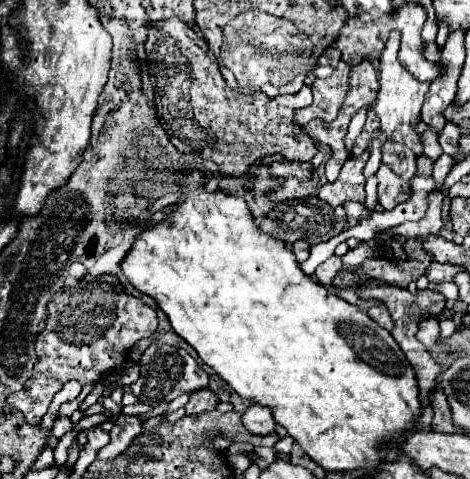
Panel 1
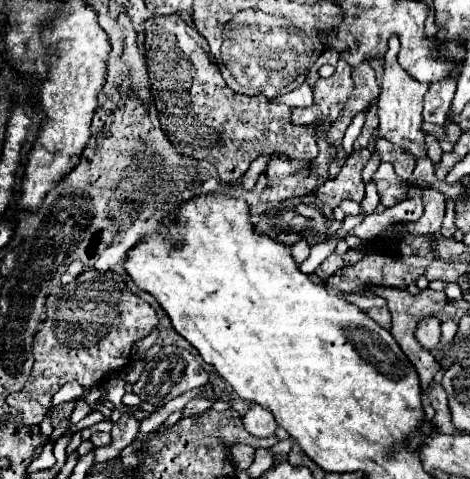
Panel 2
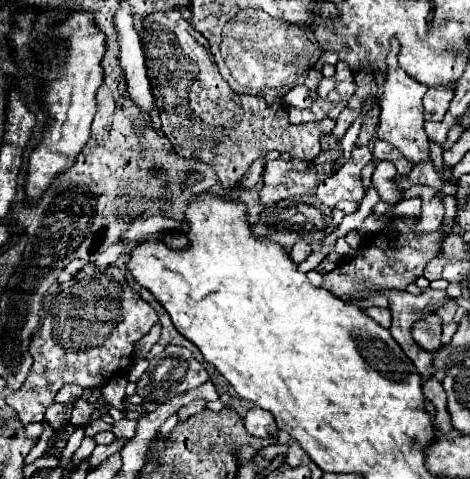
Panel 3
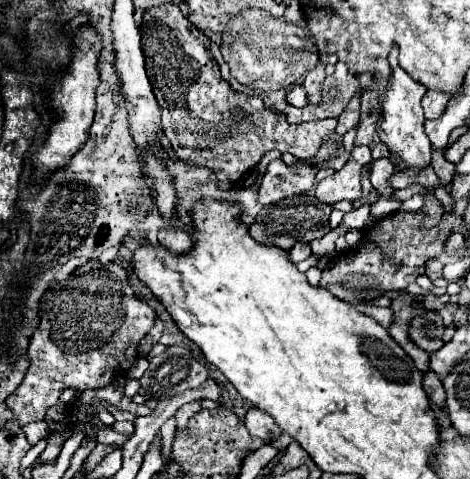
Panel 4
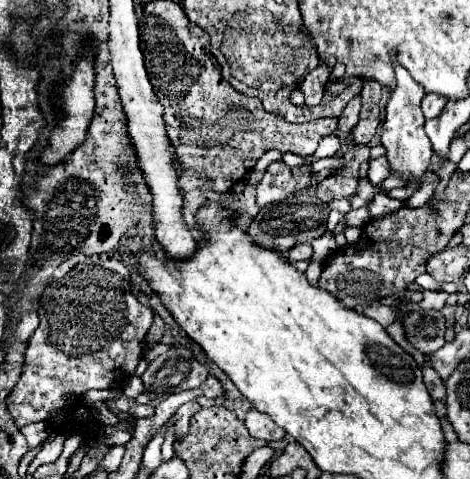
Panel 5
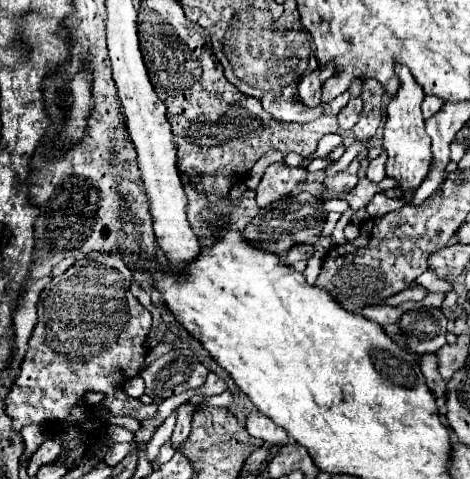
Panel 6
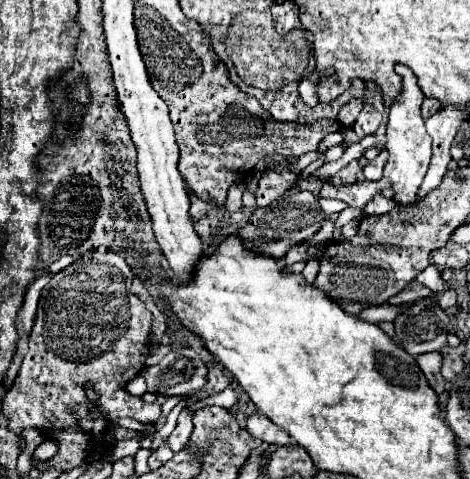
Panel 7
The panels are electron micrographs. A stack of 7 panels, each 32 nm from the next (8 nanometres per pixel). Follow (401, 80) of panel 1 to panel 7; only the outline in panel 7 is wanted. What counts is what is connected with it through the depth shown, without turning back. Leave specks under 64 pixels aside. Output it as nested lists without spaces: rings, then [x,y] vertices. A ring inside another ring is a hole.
[[[397,64],[395,66],[397,74],[402,76],[402,86],[404,90],[400,92],[398,100],[392,102],[390,106],[390,116],[386,124],[386,150],[388,150],[388,162],[384,168],[384,176],[392,180],[392,190],[394,190],[394,200],[400,202],[402,206],[414,204],[416,202],[416,192],[426,176],[428,170],[428,160],[432,154],[432,138],[426,134],[424,120],[420,116],[420,104],[424,100],[424,92],[418,86],[417,78],[407,66]]]

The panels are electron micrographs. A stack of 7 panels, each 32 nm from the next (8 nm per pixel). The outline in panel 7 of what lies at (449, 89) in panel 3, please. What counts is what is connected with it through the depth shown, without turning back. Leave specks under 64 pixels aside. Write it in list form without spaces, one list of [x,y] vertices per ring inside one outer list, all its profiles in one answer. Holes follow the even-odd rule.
[[[425,98],[422,104],[422,117],[424,120],[427,120],[433,114],[436,114],[438,110],[442,108],[442,104],[440,104],[440,100],[436,100],[436,98]]]

